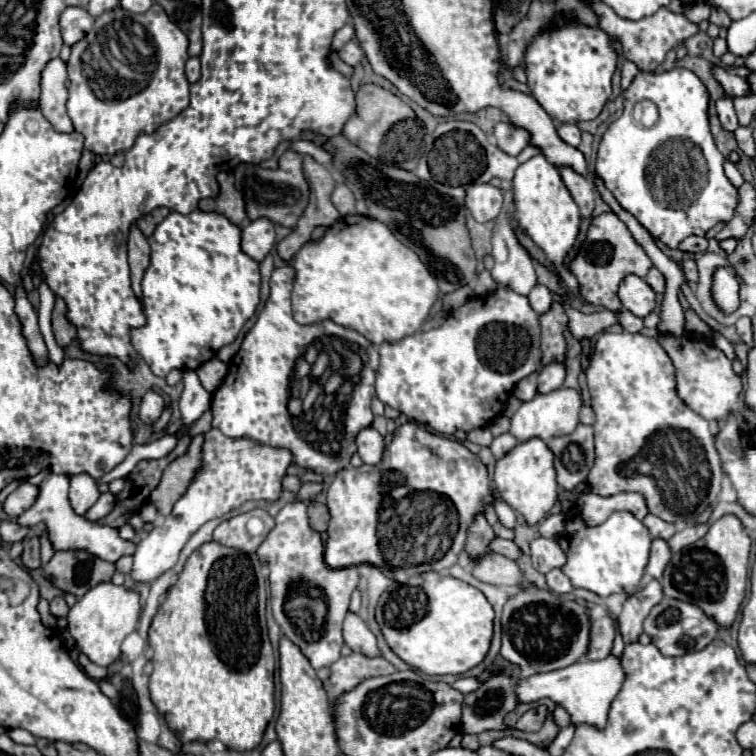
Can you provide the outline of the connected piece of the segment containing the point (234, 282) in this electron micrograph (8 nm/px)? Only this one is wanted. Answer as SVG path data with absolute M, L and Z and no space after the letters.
M193 210L183 216L171 212L151 234L151 264L143 276L143 312L147 324L131 332L133 346L149 364L151 372L165 378L173 368L195 370L211 360L223 346L231 344L243 324L259 306L259 264L241 250L241 230L223 214Z

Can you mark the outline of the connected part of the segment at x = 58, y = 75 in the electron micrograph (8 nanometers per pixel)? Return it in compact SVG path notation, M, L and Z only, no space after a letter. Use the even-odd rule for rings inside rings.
M53 58L47 62L41 74L41 96L39 96L39 106L43 110L43 116L53 124L55 130L59 132L71 132L73 122L67 116L67 68L61 58Z

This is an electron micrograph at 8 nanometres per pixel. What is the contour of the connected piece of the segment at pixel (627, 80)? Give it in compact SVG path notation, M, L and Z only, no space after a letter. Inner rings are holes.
M625 60L623 62L623 68L621 68L621 88L623 90L627 90L629 88L629 84L633 82L633 78L637 76L637 66L633 64L633 62L629 62L629 60Z

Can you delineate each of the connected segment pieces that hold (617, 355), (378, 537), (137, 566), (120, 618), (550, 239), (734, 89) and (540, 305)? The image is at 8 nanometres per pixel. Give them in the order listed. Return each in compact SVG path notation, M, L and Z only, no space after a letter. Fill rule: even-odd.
M603 332L587 368L587 386L595 410L595 464L587 478L589 490L599 496L639 492L645 496L651 514L677 526L695 524L721 492L721 462L713 446L713 434L705 418L683 404L675 390L675 368L655 338L643 334Z
M405 422L401 424L395 432L393 432L393 438L391 438L391 444L385 446L385 452L383 452L383 458L379 464L375 466L369 466L369 464L361 464L359 468L353 468L349 466L347 470L343 468L341 472L337 472L333 484L329 486L329 492L327 492L327 508L331 512L331 522L329 522L329 528L327 528L327 548L325 548L325 562L331 566L331 568L345 568L345 566L357 566L357 564L373 564L377 568L401 568L401 566L419 566L419 564L429 564L433 566L435 570L445 570L445 568L451 568L457 564L457 558L459 554L465 550L465 542L467 542L467 532L469 532L469 526L471 522L475 520L475 514L483 514L487 506L493 506L497 500L495 492L493 492L493 484L491 484L491 478L487 474L487 466L479 460L479 456L475 456L473 452L469 452L461 442L457 440L449 440L449 438L443 438L443 436L435 436L433 432L429 432L427 428L423 428L421 424L417 422ZM397 474L403 476L403 480L397 480ZM461 530L461 544L457 544L457 534Z
M211 428L205 434L203 442L203 454L201 454L201 466L195 472L195 478L191 480L187 492L177 500L173 506L173 512L161 520L161 526L155 526L139 544L133 554L133 578L139 582L153 582L157 576L167 572L177 564L179 552L185 546L185 542L199 530L205 522L213 518L223 518L231 510L237 510L247 500L267 500L275 502L279 500L283 492L283 478L287 476L287 468L293 464L293 454L287 448L275 448L275 446L263 446L261 442L255 442L251 438L227 438L219 430Z
M101 582L91 588L67 614L69 632L75 638L81 652L89 656L91 662L99 666L109 666L121 656L121 642L125 636L137 630L137 620L141 612L139 592L129 590L125 586L117 586L113 582Z
M543 154L533 156L525 164L521 164L513 178L513 200L515 200L515 218L519 226L531 236L531 240L547 254L547 258L555 264L555 268L569 290L582 302L585 302L579 291L576 277L564 266L565 254L573 246L579 232L579 208L565 188L559 170L545 160Z
M713 66L713 74L721 82L725 94L729 98L743 98L743 96L751 96L753 94L751 84L747 82L747 78L737 76L733 70L725 70L725 68L719 68L719 66Z
M537 284L537 286L531 290L531 294L529 294L527 298L529 298L531 308L533 308L537 314L547 312L549 306L551 306L551 302L553 302L553 300L551 300L551 292L549 292L549 288L543 286L543 284Z

